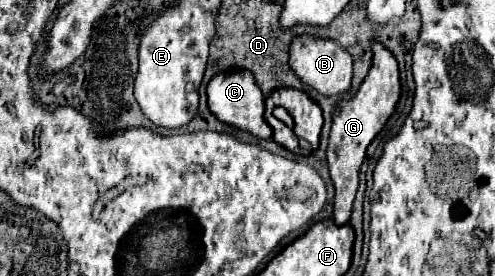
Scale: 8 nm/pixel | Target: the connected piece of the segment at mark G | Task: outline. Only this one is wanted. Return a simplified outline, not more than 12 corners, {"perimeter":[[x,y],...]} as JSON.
{"perimeter":[[371,40],[373,64],[333,112],[327,166],[333,220],[351,218],[367,146],[401,92],[395,56]]}

